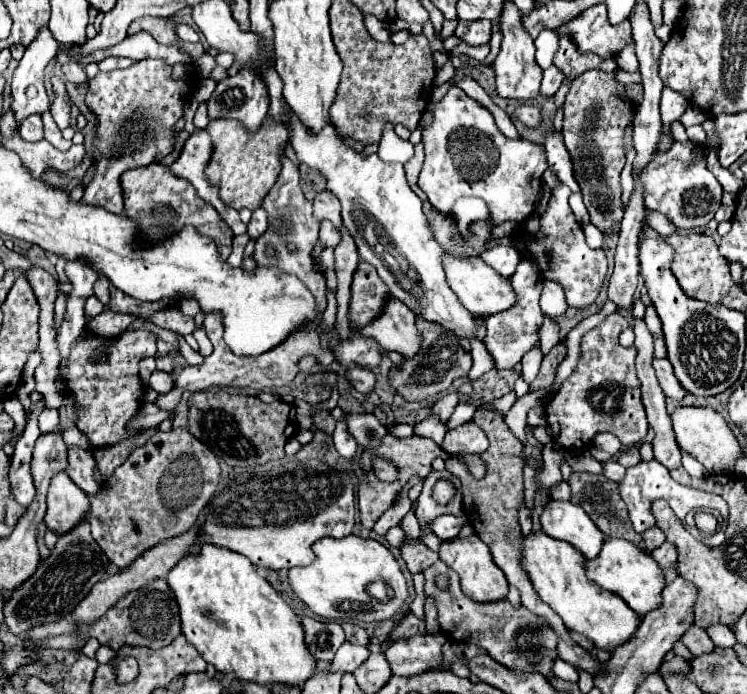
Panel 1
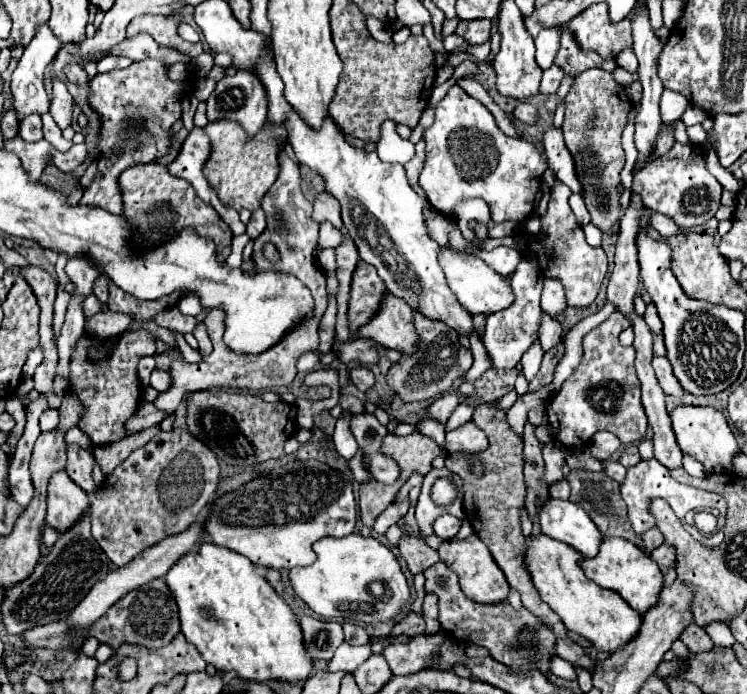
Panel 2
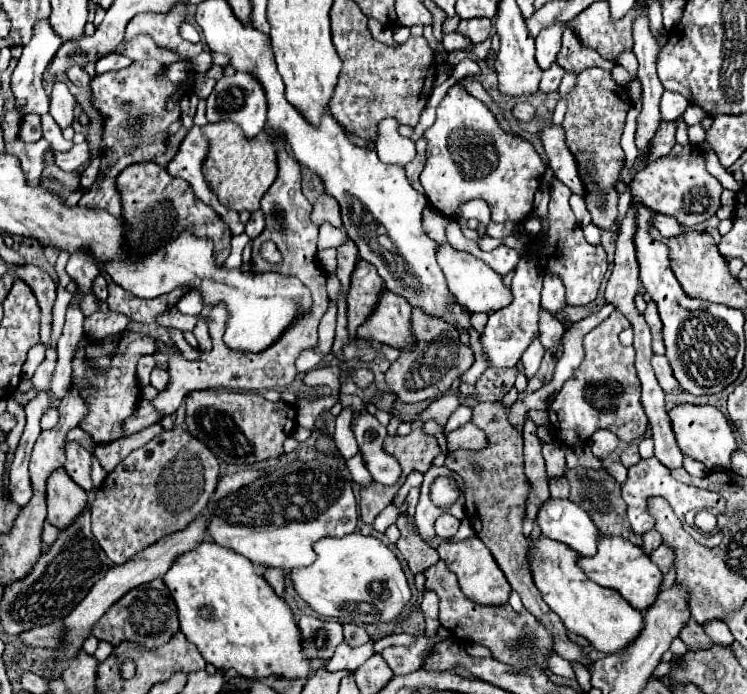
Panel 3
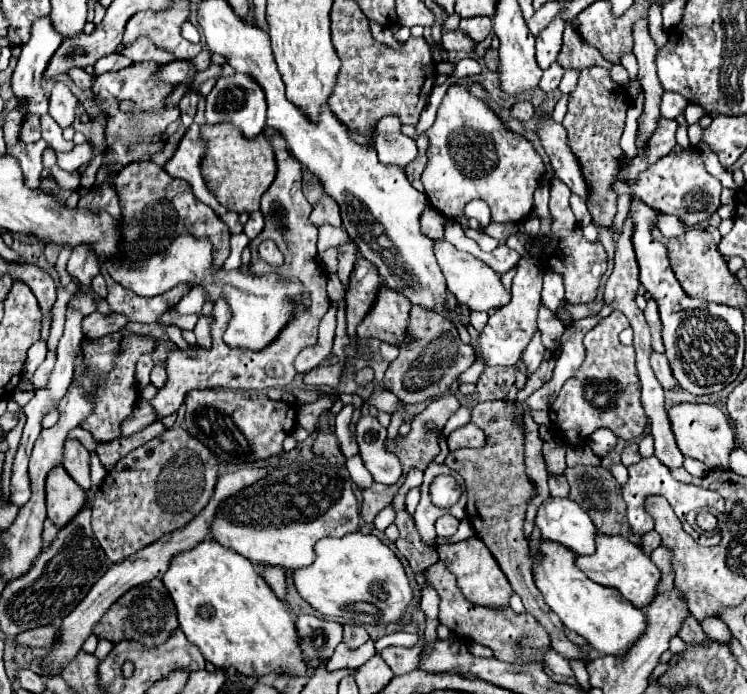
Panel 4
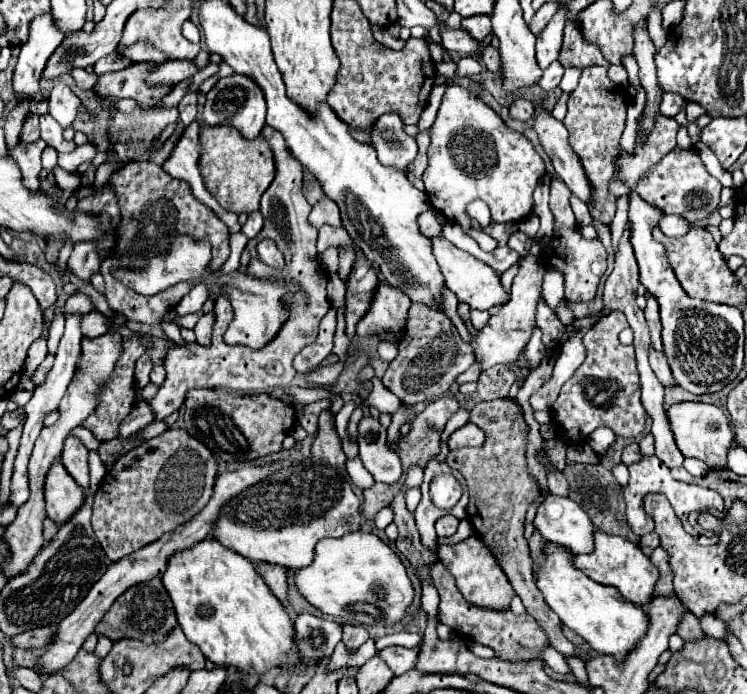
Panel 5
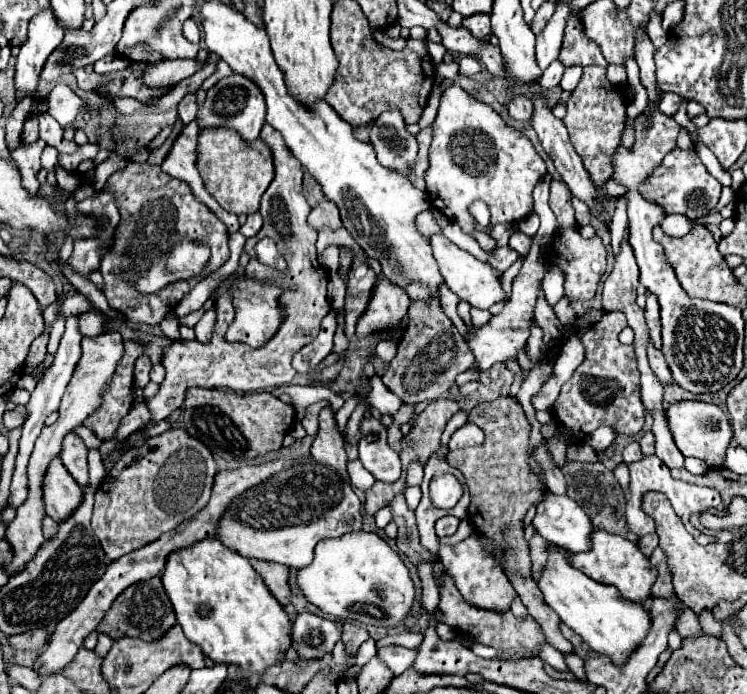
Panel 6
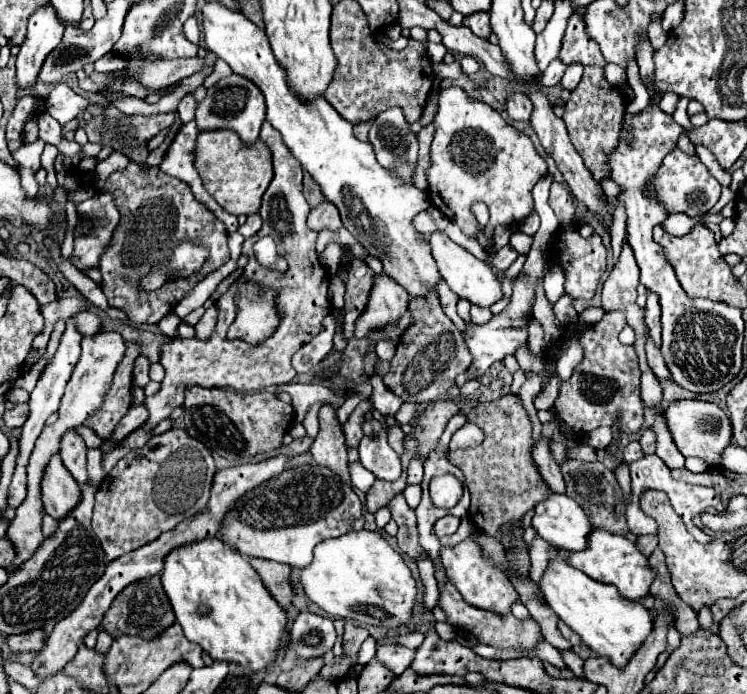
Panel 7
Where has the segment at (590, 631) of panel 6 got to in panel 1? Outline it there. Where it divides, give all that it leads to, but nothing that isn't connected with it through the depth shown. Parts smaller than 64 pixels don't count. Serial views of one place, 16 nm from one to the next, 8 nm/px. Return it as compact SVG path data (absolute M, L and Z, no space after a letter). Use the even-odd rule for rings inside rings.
M530 532L528 536L522 536L520 564L536 588L540 600L564 620L568 630L588 636L600 650L614 650L628 642L628 636L636 632L640 618L616 594L596 586L586 576L584 562L584 554L564 540L554 540L544 532Z

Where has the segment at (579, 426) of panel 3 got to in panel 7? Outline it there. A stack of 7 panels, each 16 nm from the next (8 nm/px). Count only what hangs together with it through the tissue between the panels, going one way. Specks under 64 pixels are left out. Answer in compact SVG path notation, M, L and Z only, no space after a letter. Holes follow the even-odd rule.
M606 312L602 322L588 326L580 334L580 344L584 346L584 360L574 370L572 378L562 384L560 394L554 402L558 418L568 426L568 430L574 436L584 436L598 426L614 426L614 424L618 424L620 432L634 434L644 424L644 406L640 400L640 370L636 364L636 352L634 352L634 346L624 346L618 340L618 334L624 326L626 326L626 320L622 312Z

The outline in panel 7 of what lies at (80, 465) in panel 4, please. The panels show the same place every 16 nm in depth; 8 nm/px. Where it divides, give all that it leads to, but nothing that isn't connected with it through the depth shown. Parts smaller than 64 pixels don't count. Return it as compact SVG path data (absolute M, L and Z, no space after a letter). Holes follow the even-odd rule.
M66 432L64 440L62 440L62 448L60 448L60 456L64 466L68 468L68 472L74 476L74 480L78 484L86 484L88 482L88 472L86 472L86 444L84 440L74 432Z

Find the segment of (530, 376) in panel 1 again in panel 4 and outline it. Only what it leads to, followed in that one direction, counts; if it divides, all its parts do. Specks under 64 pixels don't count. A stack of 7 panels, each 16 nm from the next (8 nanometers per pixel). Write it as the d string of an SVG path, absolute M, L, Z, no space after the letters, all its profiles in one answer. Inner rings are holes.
M536 332L534 338L532 338L532 342L528 344L528 348L522 354L522 362L526 366L526 376L532 376L538 370L542 358L544 358L544 352L546 350L544 350L544 346L540 342L540 332Z

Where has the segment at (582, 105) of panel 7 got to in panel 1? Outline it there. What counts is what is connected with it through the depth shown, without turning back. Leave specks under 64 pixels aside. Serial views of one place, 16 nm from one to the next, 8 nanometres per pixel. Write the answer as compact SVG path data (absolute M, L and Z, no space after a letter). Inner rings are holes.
M584 72L572 82L564 102L562 134L574 164L574 176L580 184L590 222L606 236L620 232L618 224L624 216L620 172L626 166L624 130L632 124L632 112L634 106L626 96L626 88L616 80L614 72Z

